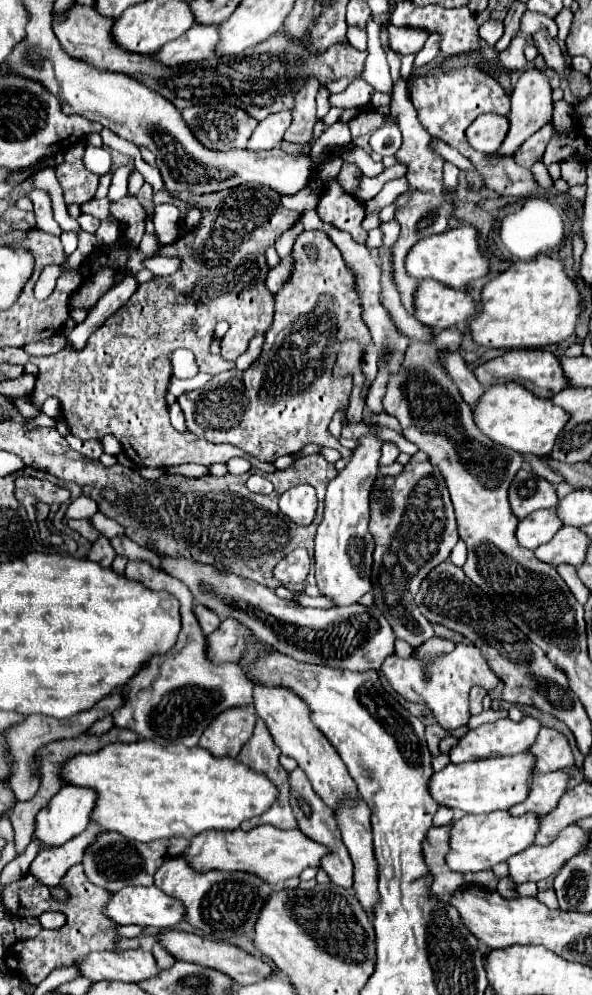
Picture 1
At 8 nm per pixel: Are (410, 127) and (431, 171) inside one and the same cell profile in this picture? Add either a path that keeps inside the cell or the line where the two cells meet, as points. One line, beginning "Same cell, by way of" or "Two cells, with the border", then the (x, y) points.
Same cell, by way of (426, 164), (428, 172)

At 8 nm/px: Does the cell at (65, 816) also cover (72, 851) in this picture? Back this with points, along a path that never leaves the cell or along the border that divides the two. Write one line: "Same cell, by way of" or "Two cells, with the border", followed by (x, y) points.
Two cells, with the border (42, 849), (57, 847), (58, 845), (66, 844), (75, 836), (81, 834), (81, 832), (84, 832), (87, 829), (88, 823), (91, 819)

